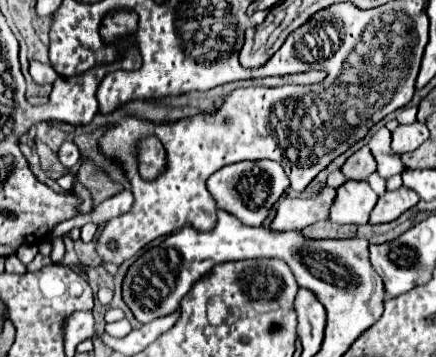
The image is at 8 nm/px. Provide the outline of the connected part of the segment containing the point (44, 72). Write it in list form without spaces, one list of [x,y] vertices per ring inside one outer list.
[[[31,61],[31,69],[29,69],[31,77],[35,83],[53,83],[57,79],[57,73],[51,65],[43,65],[39,61]]]

